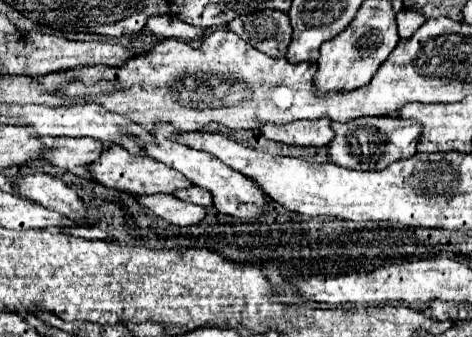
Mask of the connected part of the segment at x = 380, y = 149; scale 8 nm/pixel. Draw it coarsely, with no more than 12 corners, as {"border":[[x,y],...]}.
{"border":[[332,123],[334,165],[380,171],[416,153],[418,123]]}

